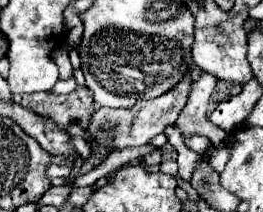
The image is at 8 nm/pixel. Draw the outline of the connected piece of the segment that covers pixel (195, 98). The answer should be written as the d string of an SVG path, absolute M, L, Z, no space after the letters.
M204 73L198 77L175 124L182 131L184 139L194 135L204 135L216 147L222 147L226 143L228 133L222 131L220 127L214 127L210 123L210 119L206 117L206 105L208 105L208 99L216 87L216 81L218 79L214 79L214 75L210 75L210 73Z

